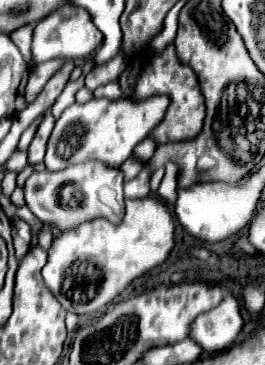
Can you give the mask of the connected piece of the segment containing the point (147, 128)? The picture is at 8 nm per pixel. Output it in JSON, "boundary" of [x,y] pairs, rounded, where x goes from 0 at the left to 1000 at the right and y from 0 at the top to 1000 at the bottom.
{"boundary":[[[581,260],[543,277],[513,271],[340,271],[317,288],[279,282],[257,293],[234,321],[211,332],[211,348],[181,386],[174,414],[174,463],[226,468],[257,452],[317,447],[317,441],[385,441],[415,458],[453,458],[506,414],[506,403],[543,386],[574,353],[619,326],[626,299],[642,288],[642,266]]]}

